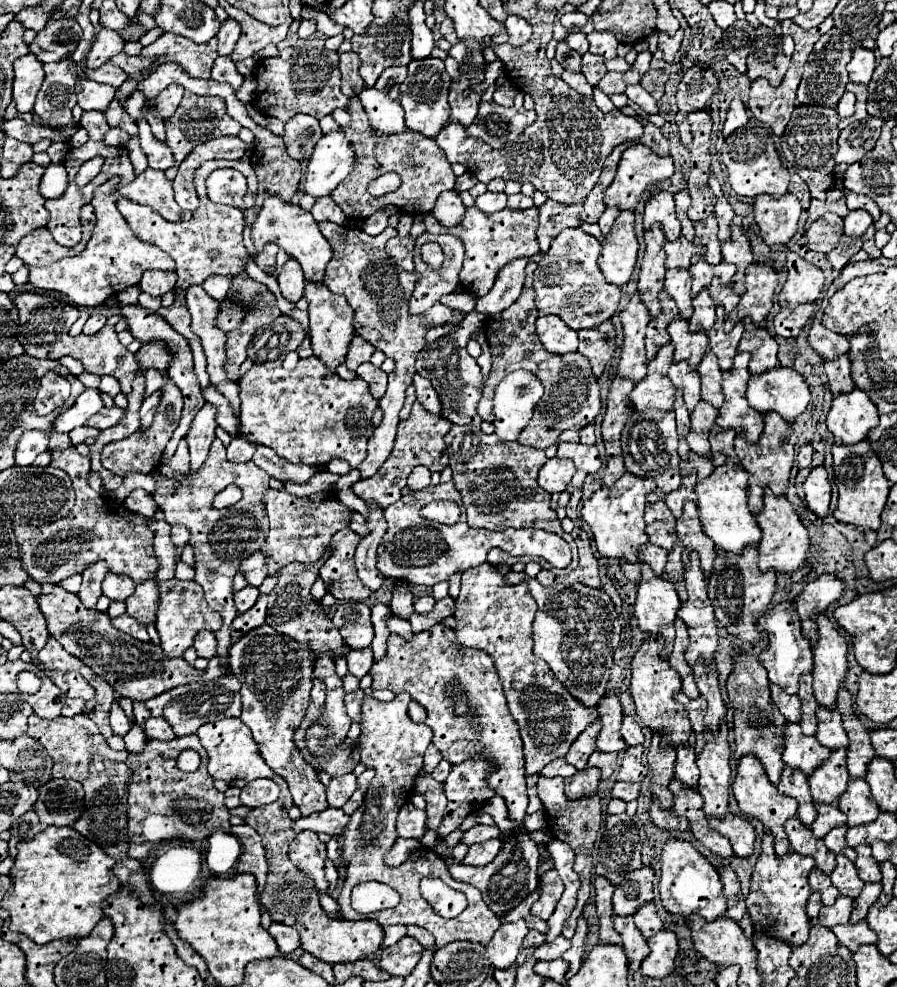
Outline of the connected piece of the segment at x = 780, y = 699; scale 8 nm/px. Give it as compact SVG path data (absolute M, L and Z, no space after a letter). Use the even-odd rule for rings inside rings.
M770 685L772 689L772 701L776 703L776 707L780 709L780 713L790 721L790 723L798 723L800 721L800 699L798 695L788 695L784 693L778 685Z

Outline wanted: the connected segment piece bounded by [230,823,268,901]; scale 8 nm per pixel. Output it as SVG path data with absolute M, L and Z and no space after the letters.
M242 823L242 825L232 825L230 833L238 837L242 845L242 853L238 857L236 869L240 873L252 873L257 881L257 898L261 899L264 885L266 885L266 873L268 873L268 863L262 847L262 837L256 833L254 827Z

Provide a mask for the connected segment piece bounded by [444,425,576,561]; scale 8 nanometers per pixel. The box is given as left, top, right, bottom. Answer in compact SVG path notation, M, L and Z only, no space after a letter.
M452 425L444 443L450 455L448 465L452 469L452 481L462 495L470 527L484 527L492 531L504 531L508 527L548 529L570 543L572 557L576 561L574 539L564 533L556 511L550 509L550 493L538 485L538 471L548 459L542 449L524 447L514 441L498 441L468 425Z

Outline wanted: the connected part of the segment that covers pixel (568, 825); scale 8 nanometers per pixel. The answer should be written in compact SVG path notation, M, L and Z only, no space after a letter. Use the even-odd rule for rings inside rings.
M540 775L538 779L538 795L544 803L544 809L546 809L546 817L548 817L548 825L550 825L550 831L556 839L568 843L572 847L572 851L576 853L576 863L574 863L574 871L578 873L580 881L582 881L582 887L578 891L578 903L576 903L576 909L572 911L572 915L568 917L564 929L562 929L562 935L566 939L572 939L574 935L574 929L576 929L576 921L578 917L582 915L584 911L584 905L586 901L590 899L590 879L592 879L592 855L590 855L590 849L588 845L594 845L596 841L596 833L600 829L600 821L602 821L602 805L600 805L600 797L594 793L594 795L588 795L588 797L582 797L582 799L568 799L564 795L564 783L560 777L544 777Z

